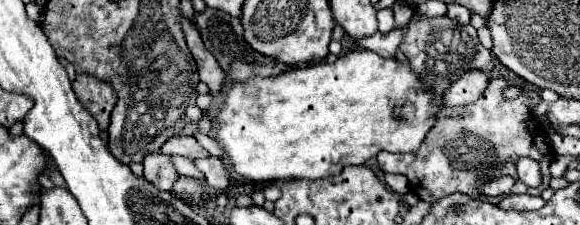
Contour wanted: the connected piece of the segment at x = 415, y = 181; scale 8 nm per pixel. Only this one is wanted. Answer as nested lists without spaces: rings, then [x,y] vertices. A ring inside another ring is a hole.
[[[493,78],[489,80],[485,92],[475,102],[459,108],[443,108],[437,114],[435,128],[431,128],[431,132],[425,136],[417,152],[411,154],[379,152],[377,154],[379,170],[407,176],[411,192],[417,194],[419,200],[431,204],[453,192],[461,192],[489,204],[499,204],[501,196],[485,196],[481,192],[481,186],[501,176],[515,178],[511,194],[541,196],[541,192],[549,188],[551,180],[549,166],[553,162],[553,150],[547,144],[545,126],[537,122],[537,118],[533,116],[533,108],[541,100],[541,96],[537,90],[523,88],[523,94],[517,96],[515,100],[503,100],[503,88],[507,86],[509,86],[507,80]],[[447,142],[449,142],[449,156],[447,156]],[[523,156],[539,162],[543,174],[543,184],[539,188],[529,188],[519,180],[515,164]]]

